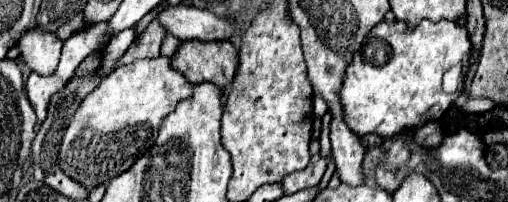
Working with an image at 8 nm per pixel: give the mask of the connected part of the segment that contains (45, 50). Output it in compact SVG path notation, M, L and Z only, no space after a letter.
M28 31L16 41L20 57L24 63L36 73L52 73L56 69L56 61L60 59L62 41L52 37L52 33L36 33Z

